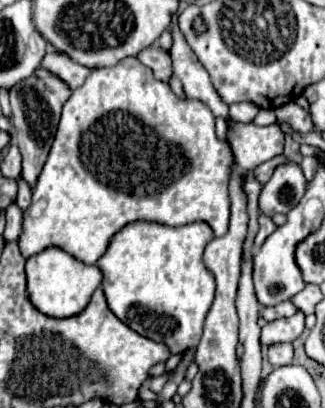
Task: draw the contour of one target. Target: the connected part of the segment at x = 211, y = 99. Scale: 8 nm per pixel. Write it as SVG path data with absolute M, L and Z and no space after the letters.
M174 23L170 27L172 33L172 47L170 47L170 59L172 59L172 71L182 81L184 93L190 99L204 101L214 117L228 117L228 105L218 97L210 83L210 75L204 71L200 61L196 59L194 51L188 47L180 27Z

